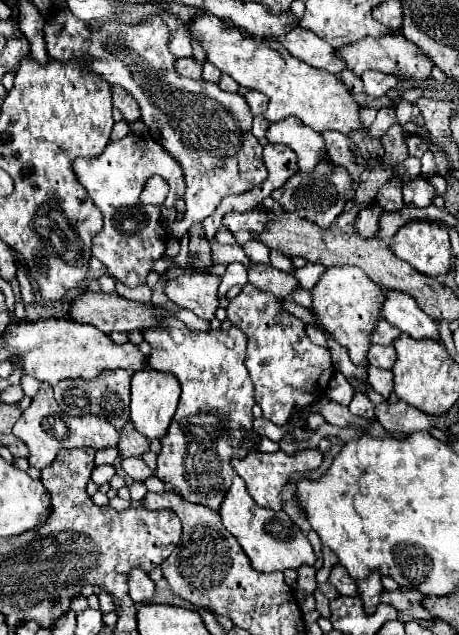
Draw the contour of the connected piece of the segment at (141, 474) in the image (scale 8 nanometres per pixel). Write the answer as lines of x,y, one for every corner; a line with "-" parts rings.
123,458
121,466
137,482
145,482
149,476
153,476
153,470
147,468
147,464
141,458

